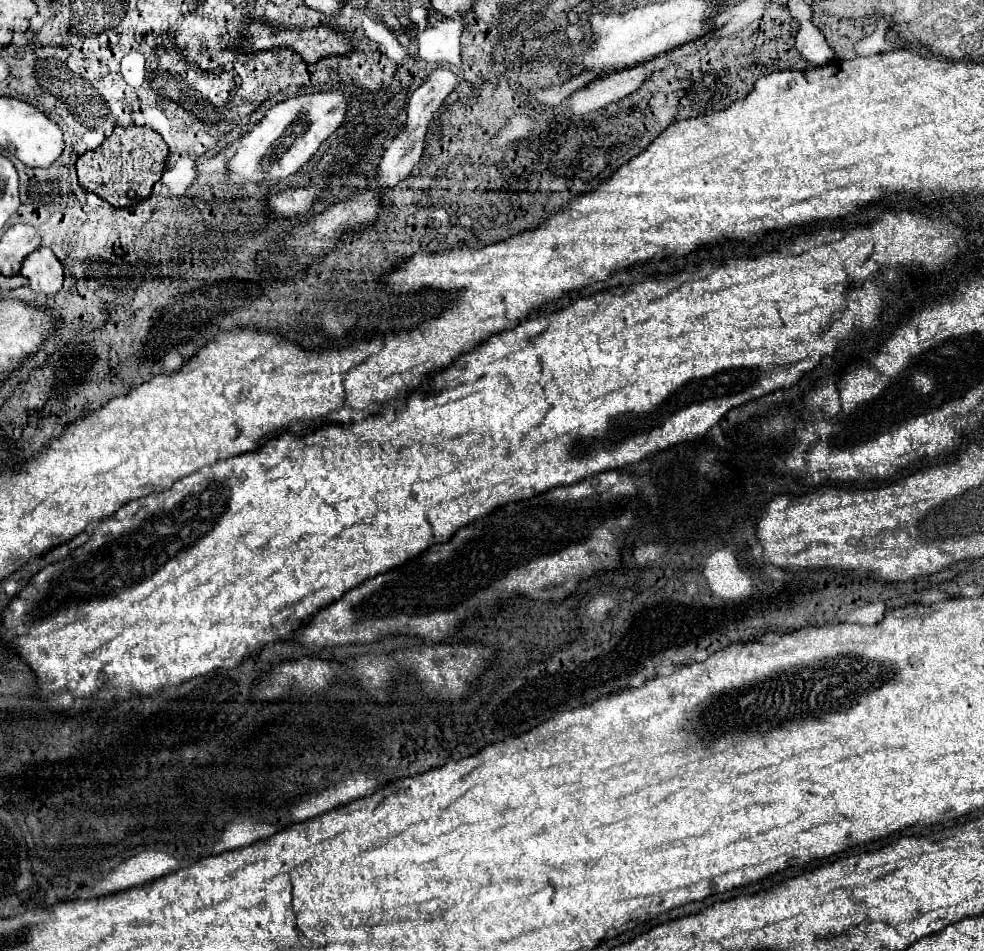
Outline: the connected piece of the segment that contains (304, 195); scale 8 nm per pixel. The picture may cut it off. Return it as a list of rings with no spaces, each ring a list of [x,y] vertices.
[[[318,185],[300,187],[300,189],[286,189],[286,191],[280,191],[278,195],[270,197],[268,207],[270,207],[270,211],[278,213],[282,219],[296,217],[296,215],[302,215],[304,211],[312,209],[314,197],[320,191],[322,191],[322,187],[318,187]]]

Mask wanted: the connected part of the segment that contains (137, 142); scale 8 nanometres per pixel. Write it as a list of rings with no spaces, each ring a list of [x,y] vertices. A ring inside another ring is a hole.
[[[116,127],[114,133],[94,151],[86,151],[78,161],[78,183],[106,199],[114,207],[126,207],[126,193],[132,189],[136,199],[148,199],[152,195],[154,183],[162,177],[164,163],[168,155],[168,145],[164,139],[148,127]]]

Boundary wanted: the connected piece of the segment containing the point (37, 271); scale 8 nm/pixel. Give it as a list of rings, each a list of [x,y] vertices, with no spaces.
[[[40,247],[24,259],[20,275],[28,277],[32,291],[38,295],[56,295],[64,281],[62,263],[56,259],[52,249],[46,247]]]

